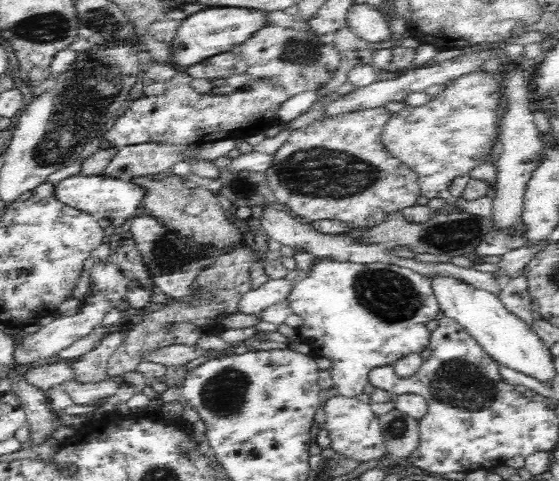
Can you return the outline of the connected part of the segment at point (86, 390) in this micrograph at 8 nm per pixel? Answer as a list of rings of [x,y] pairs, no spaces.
[[[110,380],[89,384],[79,381],[69,381],[57,385],[55,388],[63,391],[63,393],[67,393],[73,399],[75,405],[90,405],[94,400],[115,395],[124,383],[124,381],[114,382]]]

